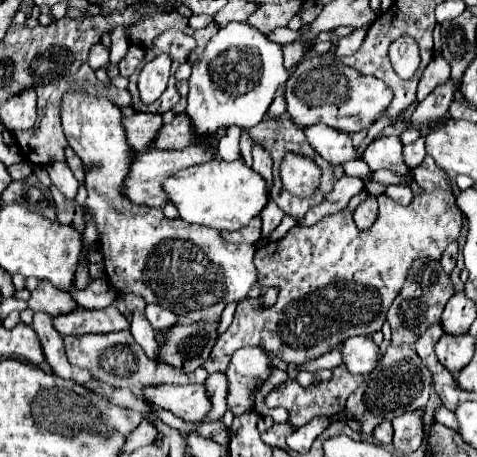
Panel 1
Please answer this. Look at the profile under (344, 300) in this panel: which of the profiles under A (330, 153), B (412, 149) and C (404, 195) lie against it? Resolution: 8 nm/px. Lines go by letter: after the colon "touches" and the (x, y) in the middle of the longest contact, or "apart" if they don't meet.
A: apart
B: touches (420, 163)
C: touches (396, 201)

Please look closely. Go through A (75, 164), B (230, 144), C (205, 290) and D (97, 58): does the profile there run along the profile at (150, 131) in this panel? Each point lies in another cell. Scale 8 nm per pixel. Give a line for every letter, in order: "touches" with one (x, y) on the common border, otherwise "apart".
A: apart
B: apart
C: touches (127, 136)
D: apart

